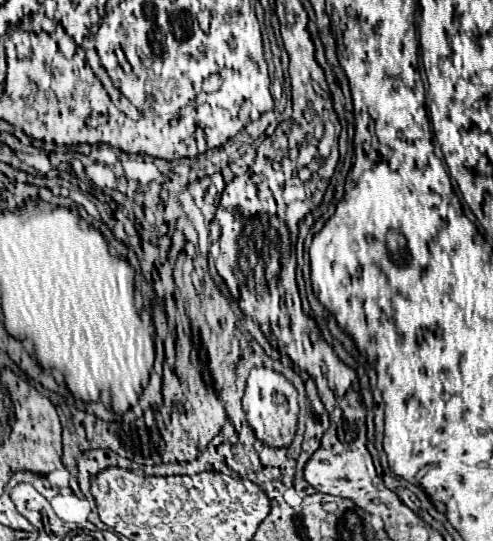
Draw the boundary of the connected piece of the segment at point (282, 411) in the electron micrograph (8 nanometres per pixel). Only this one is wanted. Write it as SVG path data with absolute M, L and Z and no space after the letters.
M258 366L252 368L248 376L246 394L242 398L242 406L248 418L250 428L256 432L256 436L268 444L268 446L288 446L296 434L296 422L298 422L298 392L290 380L286 380L280 372Z

